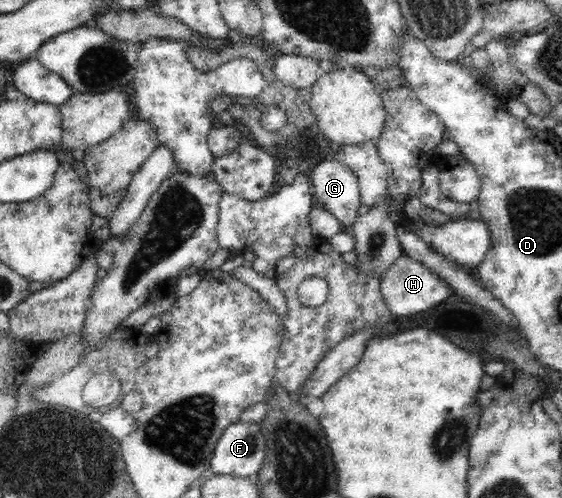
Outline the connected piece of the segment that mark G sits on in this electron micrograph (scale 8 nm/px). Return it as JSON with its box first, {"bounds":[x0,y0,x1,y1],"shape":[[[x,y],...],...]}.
{"bounds":[309,158,362,229],"shape":[[[332,158],[323,160],[318,166],[315,166],[312,174],[309,175],[309,179],[311,180],[311,189],[315,203],[331,212],[338,221],[350,229],[360,216],[358,208],[362,205],[358,177],[339,160]]]}

